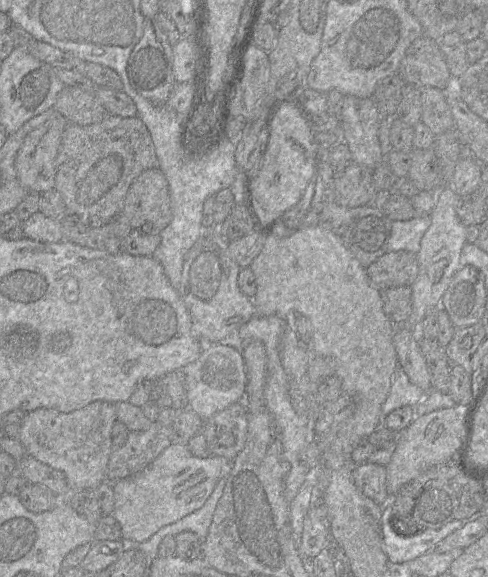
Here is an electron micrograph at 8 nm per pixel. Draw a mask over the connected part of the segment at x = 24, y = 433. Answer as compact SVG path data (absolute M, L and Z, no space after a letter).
M94 401L69 413L52 408L38 408L26 414L20 426L19 441L26 450L26 456L31 456L65 474L70 493L84 489L96 489L107 480L108 462L113 451L112 427L116 421L116 405L107 401Z

